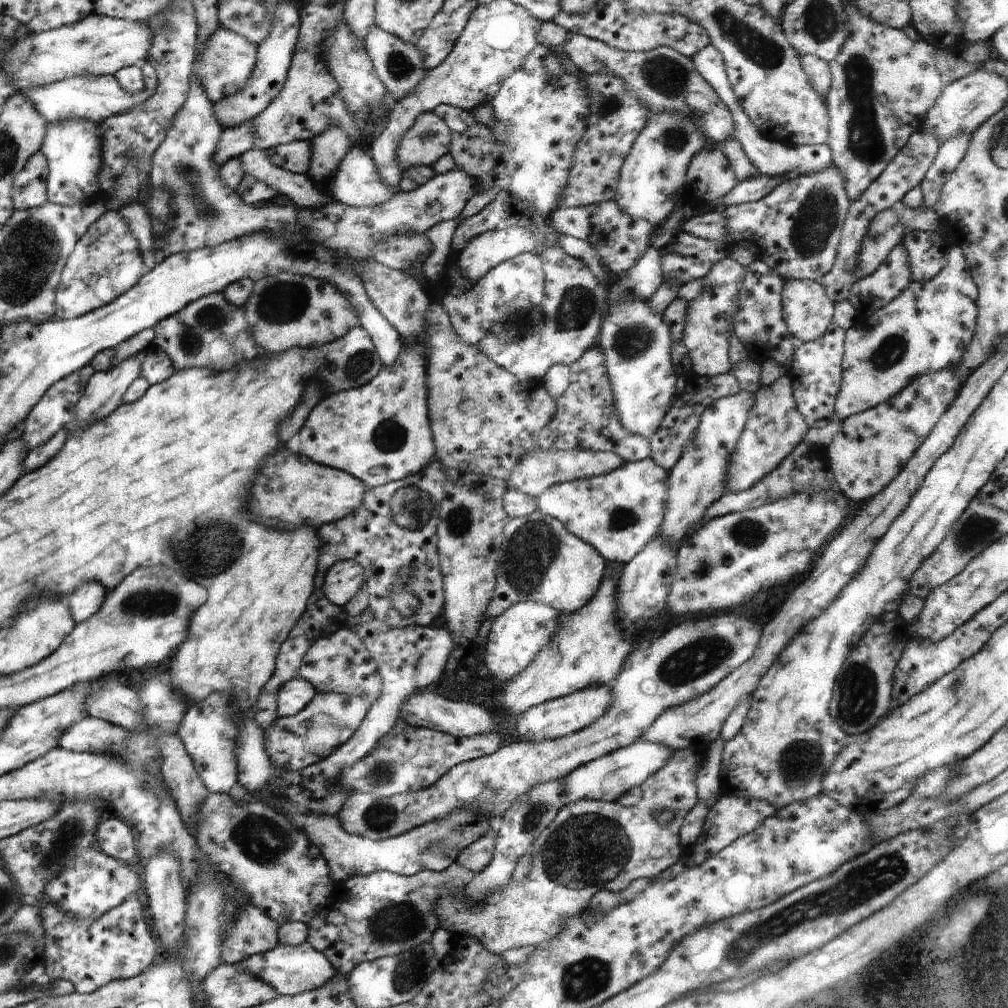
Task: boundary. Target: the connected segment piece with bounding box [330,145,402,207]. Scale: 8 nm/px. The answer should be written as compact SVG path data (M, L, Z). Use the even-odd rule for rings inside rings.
M352 145L349 151L343 156L338 168L331 176L330 191L336 201L354 207L379 207L388 203L396 197L402 190L398 187L386 184L379 175L379 170L373 157L362 152L360 146Z

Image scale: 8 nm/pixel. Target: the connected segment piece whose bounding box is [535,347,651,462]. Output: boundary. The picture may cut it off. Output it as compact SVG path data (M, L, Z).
M594 347L570 365L570 384L556 400L555 413L535 434L537 446L551 449L584 449L616 453L624 462L648 459L649 438L628 432L619 421L617 408L607 375L605 356Z

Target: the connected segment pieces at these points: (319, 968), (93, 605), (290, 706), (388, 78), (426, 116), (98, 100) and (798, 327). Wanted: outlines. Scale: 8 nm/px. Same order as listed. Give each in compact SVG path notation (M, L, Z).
M308 941L298 946L283 945L279 942L271 951L249 956L237 966L273 985L279 995L290 996L321 987L337 974L337 969L330 964L325 953L318 952Z
M98 583L86 584L86 588L78 588L74 596L70 596L70 612L76 623L88 620L101 610L108 592L104 592Z
M294 677L280 689L277 696L277 713L279 717L296 715L304 710L314 698L317 689L308 681Z
M376 24L370 27L363 43L378 78L384 83L386 90L395 96L396 100L403 99L404 96L415 91L415 88L425 77L427 70L423 65L420 51L414 45L387 33Z
M434 112L422 113L403 137L397 152L400 166L405 171L418 165L432 167L441 156L452 150L452 130Z
M90 74L62 79L45 87L34 87L22 92L35 104L48 123L60 123L82 117L98 124L114 115L130 110L133 106L143 103L152 96L148 95L146 90L139 95L128 94L114 78L114 75L94 76Z
M787 279L781 292L782 316L790 334L798 343L820 339L828 330L835 313L835 302L826 294L825 288L811 280Z

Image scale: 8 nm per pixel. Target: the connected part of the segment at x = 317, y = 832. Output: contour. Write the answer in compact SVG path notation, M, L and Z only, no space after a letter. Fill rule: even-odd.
M468 807L457 808L442 818L381 841L350 834L336 816L315 813L308 809L286 812L286 816L321 849L336 884L345 883L358 875L373 874L374 871L390 871L409 877L420 870L446 870L456 862L458 855L469 844L484 836L490 829L486 816L475 815L473 808Z

